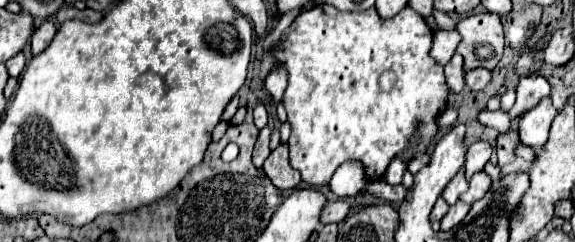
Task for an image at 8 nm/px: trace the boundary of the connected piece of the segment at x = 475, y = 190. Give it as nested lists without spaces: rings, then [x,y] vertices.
[[[480,171],[480,173],[476,173],[476,175],[470,179],[470,189],[460,197],[460,201],[472,205],[472,203],[478,201],[480,197],[484,197],[484,193],[488,191],[488,187],[490,187],[490,177],[488,177],[484,171]]]

